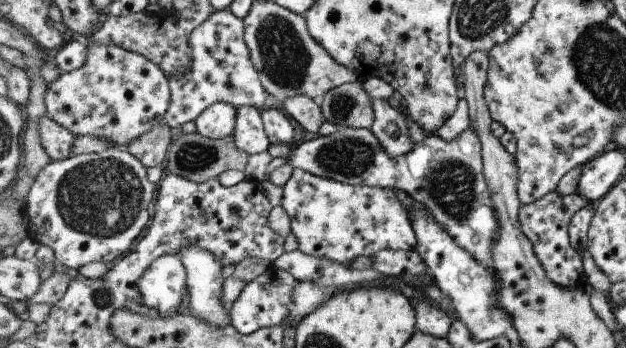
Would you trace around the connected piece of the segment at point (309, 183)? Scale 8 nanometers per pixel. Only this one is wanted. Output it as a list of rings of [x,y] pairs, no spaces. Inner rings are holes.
[[[295,168],[292,178],[283,187],[282,206],[290,215],[291,227],[296,236],[298,248],[310,256],[330,259],[351,267],[352,262],[358,257],[374,258],[384,249],[399,251],[417,246],[417,236],[411,216],[395,189],[370,185],[347,185]]]

